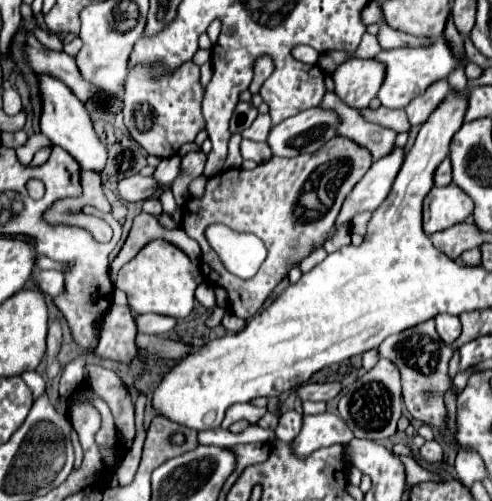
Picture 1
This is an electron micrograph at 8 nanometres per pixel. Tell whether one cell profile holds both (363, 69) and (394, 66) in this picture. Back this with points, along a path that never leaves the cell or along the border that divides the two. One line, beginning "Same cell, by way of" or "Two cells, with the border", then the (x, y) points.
Two cells, with the border (374, 58), (375, 60), (377, 60), (377, 62), (380, 62), (381, 64), (385, 65), (385, 79), (382, 81), (377, 97)

